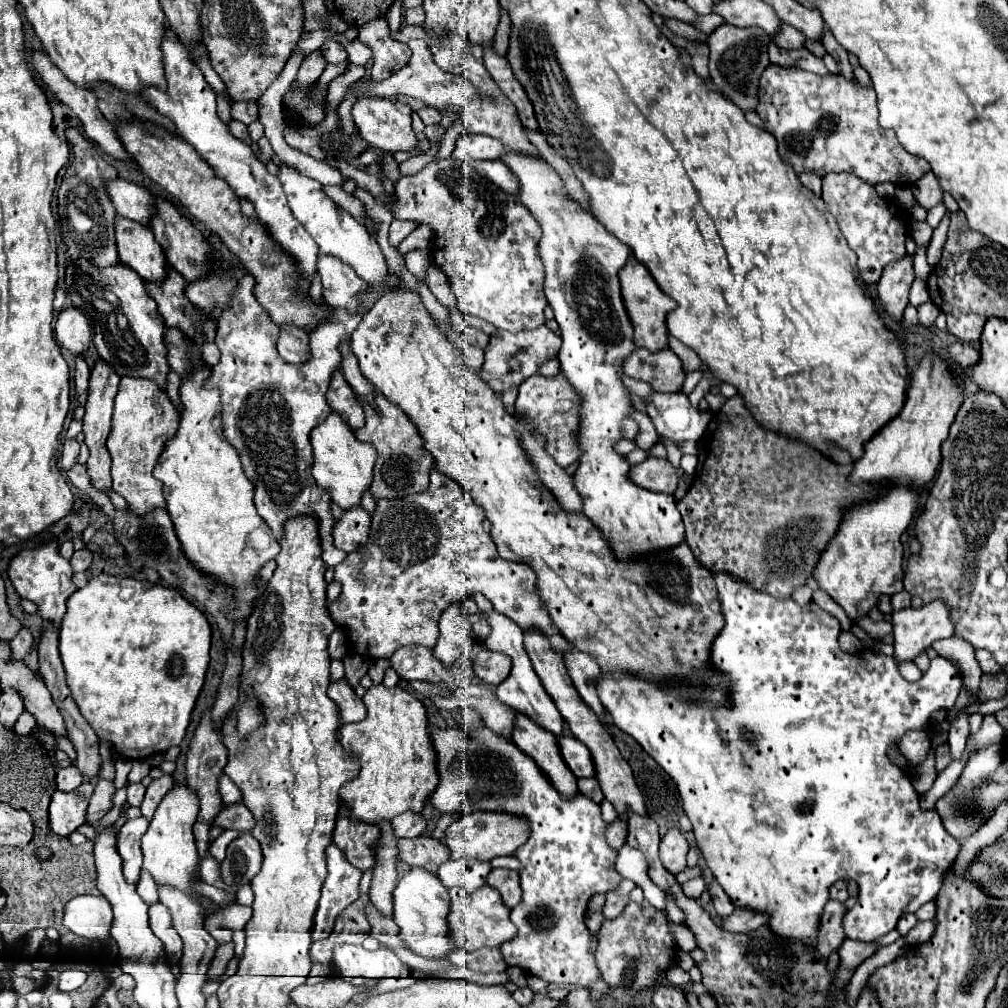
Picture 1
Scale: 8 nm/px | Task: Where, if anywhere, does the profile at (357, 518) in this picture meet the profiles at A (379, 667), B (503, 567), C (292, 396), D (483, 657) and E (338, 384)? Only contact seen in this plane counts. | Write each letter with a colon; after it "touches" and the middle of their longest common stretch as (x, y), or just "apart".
A: apart
B: touches (367, 538)
C: touches (334, 541)
D: apart
E: apart

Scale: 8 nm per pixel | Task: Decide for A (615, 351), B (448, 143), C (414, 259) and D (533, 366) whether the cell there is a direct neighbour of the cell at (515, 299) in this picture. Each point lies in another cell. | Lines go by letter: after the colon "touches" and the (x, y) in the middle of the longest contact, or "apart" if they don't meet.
A: touches (536, 222)
B: touches (441, 158)
C: touches (431, 255)
D: touches (521, 330)

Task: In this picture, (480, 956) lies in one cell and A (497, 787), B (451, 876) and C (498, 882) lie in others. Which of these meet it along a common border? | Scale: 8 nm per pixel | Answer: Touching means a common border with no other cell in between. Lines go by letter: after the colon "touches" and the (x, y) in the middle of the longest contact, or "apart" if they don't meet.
A: touches (502, 957)
B: apart
C: apart

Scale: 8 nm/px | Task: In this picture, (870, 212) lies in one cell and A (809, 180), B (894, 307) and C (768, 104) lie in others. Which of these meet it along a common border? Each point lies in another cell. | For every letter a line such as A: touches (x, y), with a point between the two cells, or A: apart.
A: touches (821, 186)
B: touches (889, 264)
C: touches (849, 173)

